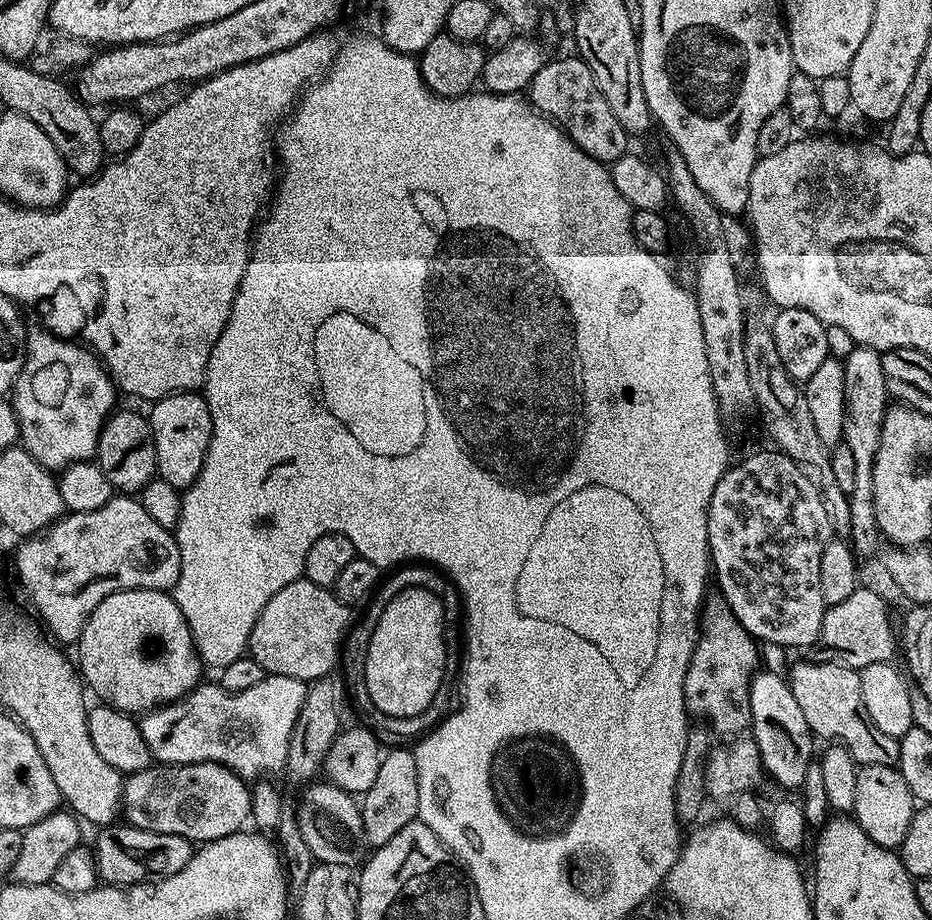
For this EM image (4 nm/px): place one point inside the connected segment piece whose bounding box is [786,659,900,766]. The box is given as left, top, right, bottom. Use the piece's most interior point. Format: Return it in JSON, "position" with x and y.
{"position":[830,695]}

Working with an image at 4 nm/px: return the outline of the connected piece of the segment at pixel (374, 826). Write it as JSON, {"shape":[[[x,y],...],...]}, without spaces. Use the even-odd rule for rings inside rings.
{"shape":[[[396,748],[393,752],[385,751],[380,757],[378,775],[374,778],[370,790],[362,793],[359,801],[360,813],[362,814],[362,826],[364,827],[364,839],[373,849],[381,848],[402,826],[410,826],[412,820],[418,817],[418,764],[416,762],[415,751],[404,748]]]}

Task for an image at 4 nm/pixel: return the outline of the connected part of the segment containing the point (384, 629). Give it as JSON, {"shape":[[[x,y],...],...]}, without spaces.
{"shape":[[[403,588],[386,606],[381,608],[380,617],[370,634],[370,646],[364,659],[364,683],[362,690],[368,696],[368,704],[375,711],[394,718],[410,718],[426,706],[430,698],[438,694],[438,686],[445,680],[444,667],[450,663],[448,648],[444,645],[446,617],[444,607],[430,588]]]}

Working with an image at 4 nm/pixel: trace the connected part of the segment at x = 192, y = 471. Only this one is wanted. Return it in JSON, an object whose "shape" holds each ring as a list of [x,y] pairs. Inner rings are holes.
{"shape":[[[199,391],[175,392],[173,396],[164,396],[151,405],[150,423],[154,434],[154,450],[156,451],[156,471],[159,479],[170,482],[170,486],[181,490],[191,488],[202,470],[202,462],[206,458],[206,450],[210,446],[212,437],[212,419],[208,403],[204,401]]]}

